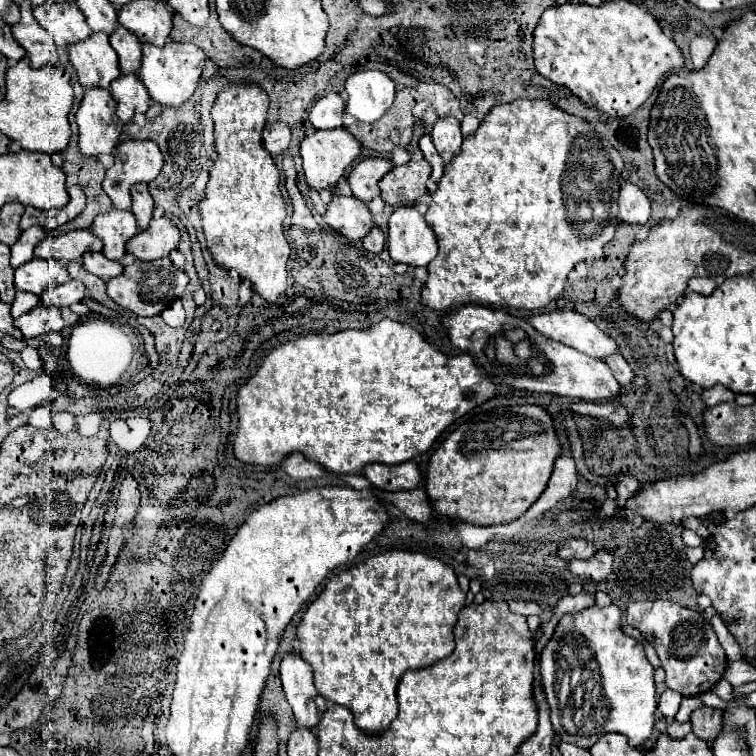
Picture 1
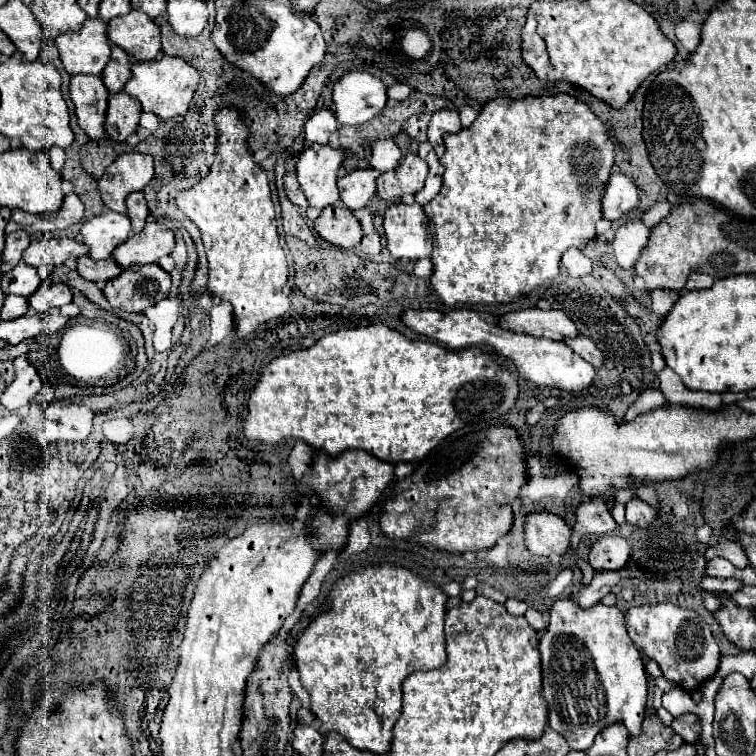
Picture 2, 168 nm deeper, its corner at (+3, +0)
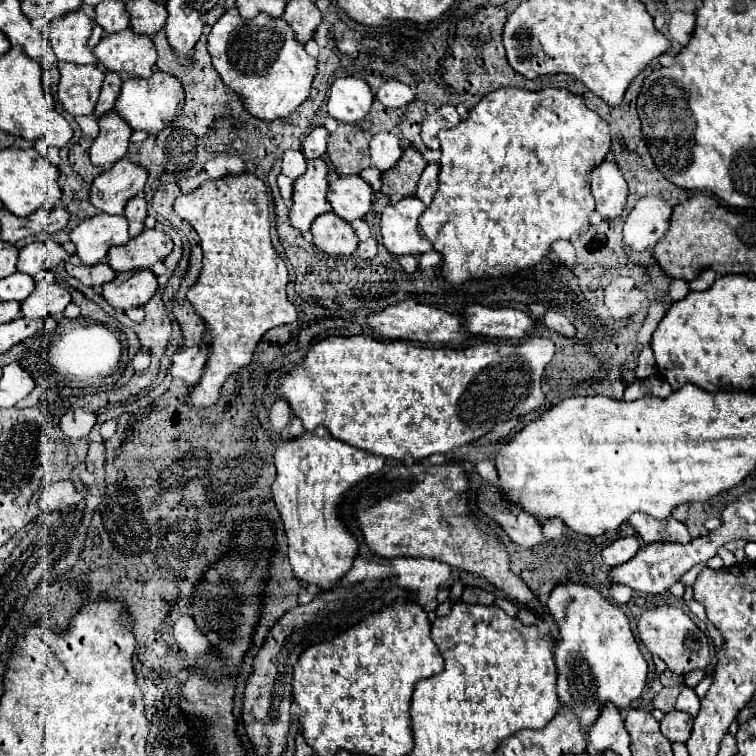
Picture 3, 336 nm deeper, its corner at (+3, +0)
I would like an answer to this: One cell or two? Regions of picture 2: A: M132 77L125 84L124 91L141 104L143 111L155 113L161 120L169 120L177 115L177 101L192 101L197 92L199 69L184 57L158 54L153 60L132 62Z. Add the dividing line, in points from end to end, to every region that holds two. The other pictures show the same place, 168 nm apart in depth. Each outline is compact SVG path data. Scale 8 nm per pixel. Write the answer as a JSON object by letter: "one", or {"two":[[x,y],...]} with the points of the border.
{"A":"one"}

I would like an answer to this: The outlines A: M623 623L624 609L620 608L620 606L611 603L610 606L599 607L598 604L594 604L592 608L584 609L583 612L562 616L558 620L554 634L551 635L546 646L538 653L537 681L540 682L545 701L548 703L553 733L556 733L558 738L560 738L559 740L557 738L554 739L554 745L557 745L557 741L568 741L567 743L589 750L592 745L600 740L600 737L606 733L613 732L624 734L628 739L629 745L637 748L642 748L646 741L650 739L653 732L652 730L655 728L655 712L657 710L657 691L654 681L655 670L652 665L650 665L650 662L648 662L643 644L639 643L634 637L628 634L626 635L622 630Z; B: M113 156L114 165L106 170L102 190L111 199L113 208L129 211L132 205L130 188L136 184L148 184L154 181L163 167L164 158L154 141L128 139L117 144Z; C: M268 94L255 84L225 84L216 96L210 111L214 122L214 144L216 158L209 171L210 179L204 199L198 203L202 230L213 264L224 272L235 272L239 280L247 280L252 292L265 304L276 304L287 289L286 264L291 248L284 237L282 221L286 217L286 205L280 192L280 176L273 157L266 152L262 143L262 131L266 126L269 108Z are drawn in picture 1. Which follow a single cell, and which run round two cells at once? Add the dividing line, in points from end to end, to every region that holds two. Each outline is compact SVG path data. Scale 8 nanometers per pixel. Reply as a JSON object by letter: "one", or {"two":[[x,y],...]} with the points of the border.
{"A":"one","B":"one","C":"one"}

